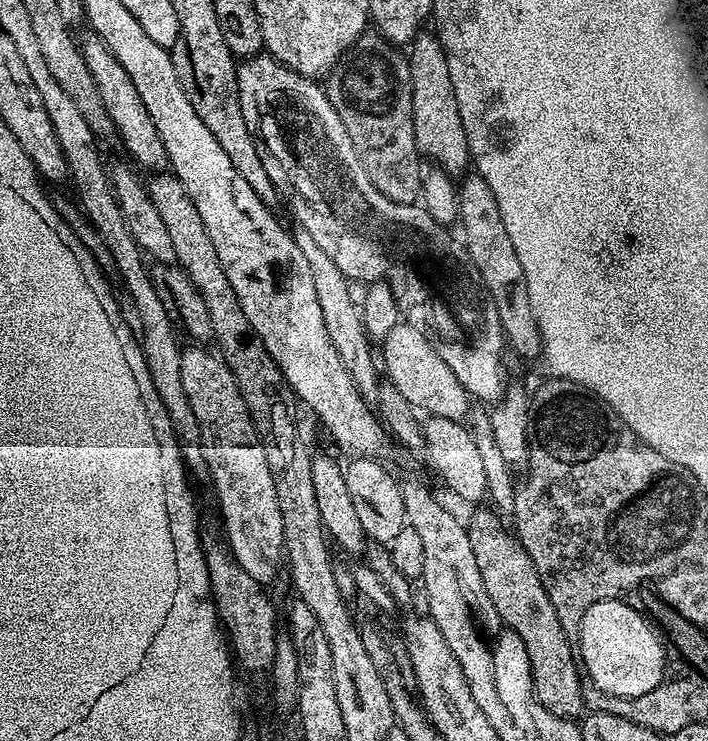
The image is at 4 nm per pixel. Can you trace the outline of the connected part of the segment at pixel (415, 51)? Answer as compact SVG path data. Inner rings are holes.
M422 30L412 39L410 51L407 53L408 69L412 79L412 101L414 110L414 138L416 148L420 151L421 157L434 160L435 165L449 174L463 173L464 167L469 167L470 153L468 151L468 139L466 130L462 126L462 114L458 110L458 98L454 94L454 82L450 82L450 66L448 65L448 55L444 52L444 45L440 43L439 35L431 36L428 30Z

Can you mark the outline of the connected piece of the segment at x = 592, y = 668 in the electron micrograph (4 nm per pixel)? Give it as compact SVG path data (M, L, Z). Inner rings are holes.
M606 599L586 610L578 633L578 652L583 669L585 666L603 695L636 699L656 689L664 676L663 641L643 613L620 600Z

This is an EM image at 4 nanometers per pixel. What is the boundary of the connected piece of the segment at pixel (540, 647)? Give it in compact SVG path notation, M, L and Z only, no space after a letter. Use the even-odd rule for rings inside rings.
M482 507L476 508L478 510L473 514L472 521L467 521L466 524L470 550L474 550L478 574L482 574L482 586L504 626L518 634L524 644L536 700L555 716L579 717L585 711L584 688L576 673L578 660L574 655L573 641L562 630L562 622L558 622L554 606L550 606L550 598L542 586L542 578L538 578L538 570L534 570L530 554L526 554L520 541L509 529L508 532L504 529L504 524L500 521L503 519L491 507Z

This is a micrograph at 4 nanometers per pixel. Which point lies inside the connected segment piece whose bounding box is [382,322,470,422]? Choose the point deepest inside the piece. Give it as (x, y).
(412, 362)

